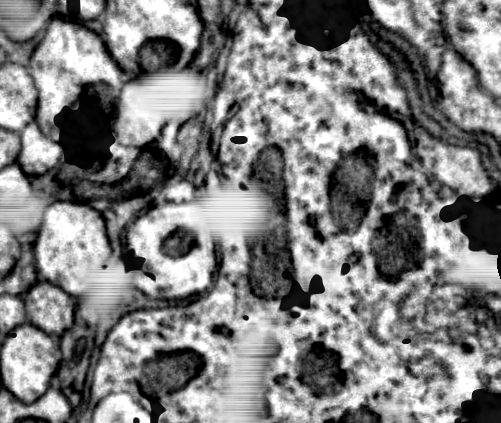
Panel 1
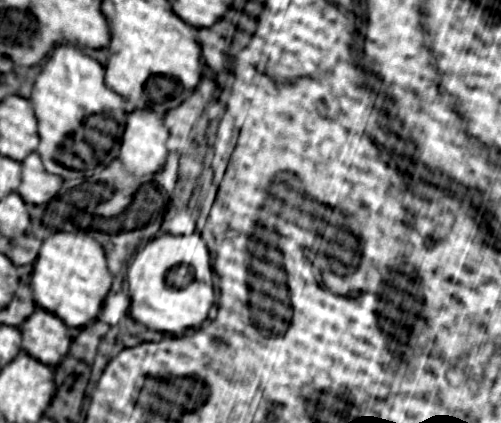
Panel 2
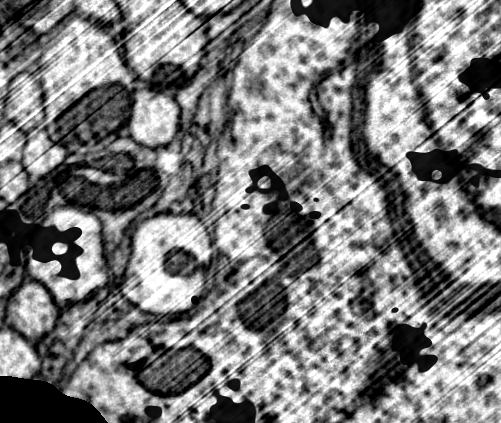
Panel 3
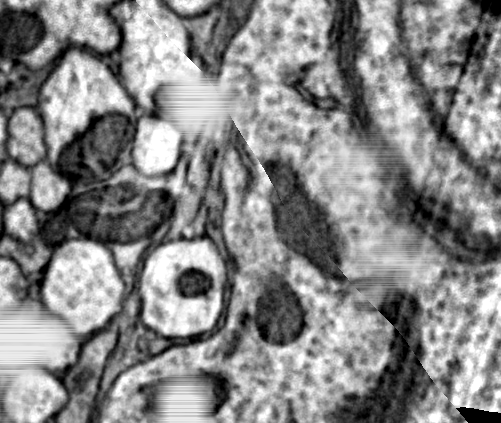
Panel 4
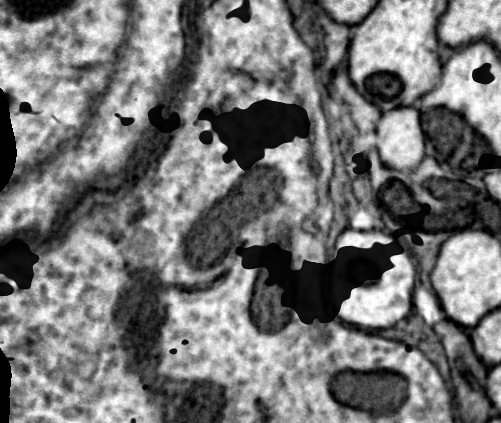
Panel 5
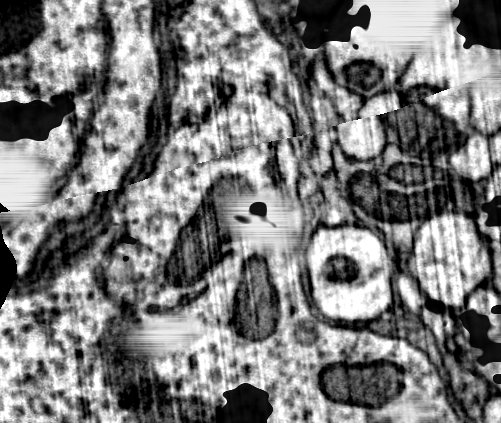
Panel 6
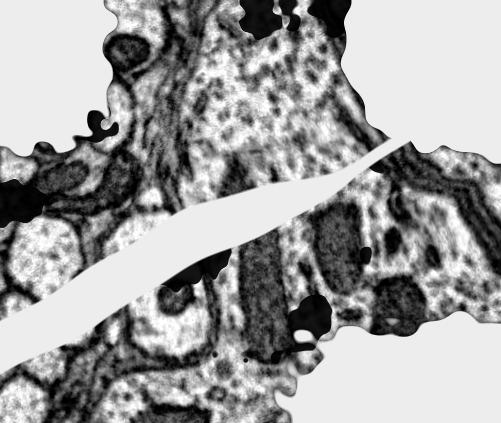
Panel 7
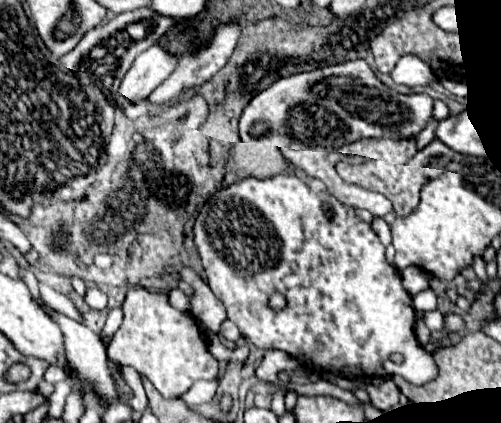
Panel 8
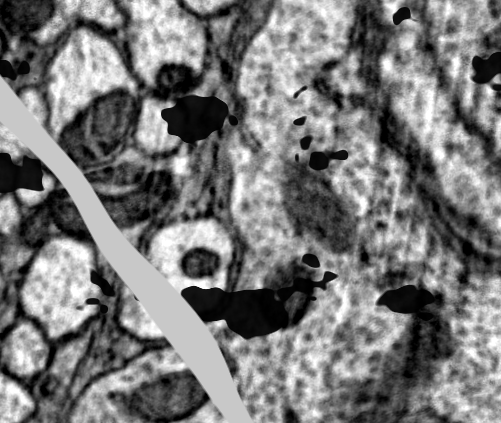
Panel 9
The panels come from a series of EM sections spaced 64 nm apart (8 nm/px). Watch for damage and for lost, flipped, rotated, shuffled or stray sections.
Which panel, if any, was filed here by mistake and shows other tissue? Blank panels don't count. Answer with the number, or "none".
8

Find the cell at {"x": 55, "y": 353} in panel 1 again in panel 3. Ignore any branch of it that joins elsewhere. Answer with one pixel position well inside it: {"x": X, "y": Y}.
{"x": 7, "y": 360}

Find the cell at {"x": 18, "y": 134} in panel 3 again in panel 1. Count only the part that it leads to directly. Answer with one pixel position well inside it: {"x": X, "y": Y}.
{"x": 4, "y": 146}

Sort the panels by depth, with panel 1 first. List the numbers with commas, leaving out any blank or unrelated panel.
1, 7, 2, 5, 6, 4, 9, 3

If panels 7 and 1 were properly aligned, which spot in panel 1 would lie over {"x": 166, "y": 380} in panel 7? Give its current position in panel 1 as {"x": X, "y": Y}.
{"x": 168, "y": 318}

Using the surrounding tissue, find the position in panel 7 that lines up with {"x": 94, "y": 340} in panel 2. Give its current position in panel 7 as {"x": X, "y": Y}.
{"x": 92, "y": 361}

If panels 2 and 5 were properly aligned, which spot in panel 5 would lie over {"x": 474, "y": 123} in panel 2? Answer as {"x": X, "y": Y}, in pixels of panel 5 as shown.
{"x": 72, "y": 115}

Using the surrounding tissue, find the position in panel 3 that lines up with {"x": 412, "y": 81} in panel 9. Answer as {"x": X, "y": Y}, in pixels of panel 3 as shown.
{"x": 398, "y": 104}

